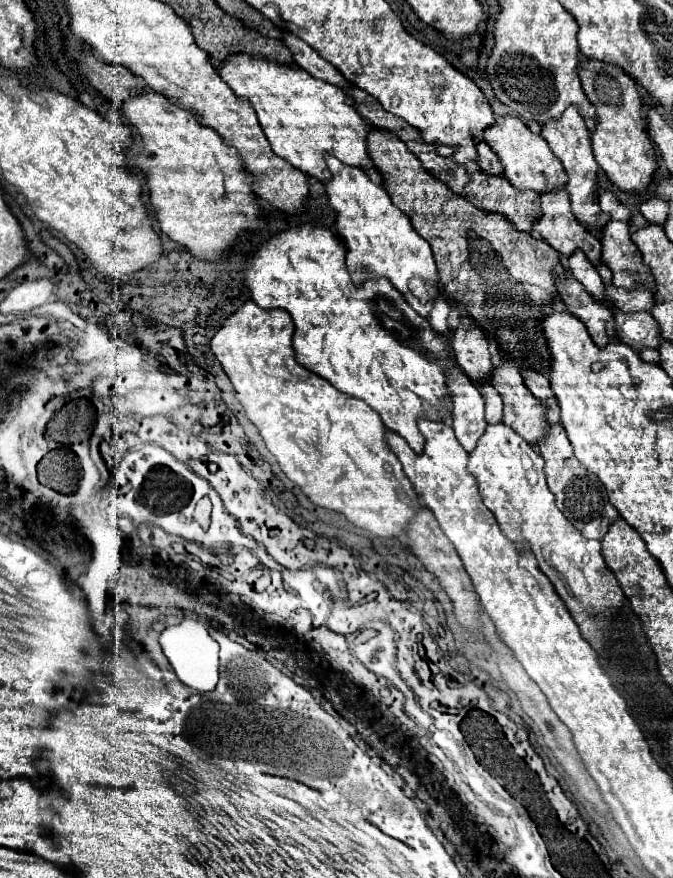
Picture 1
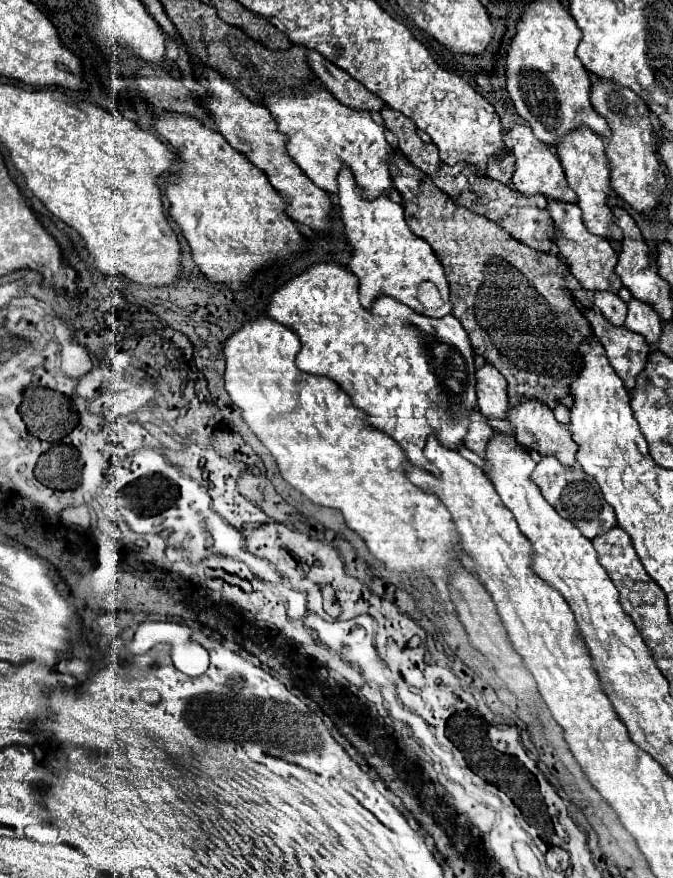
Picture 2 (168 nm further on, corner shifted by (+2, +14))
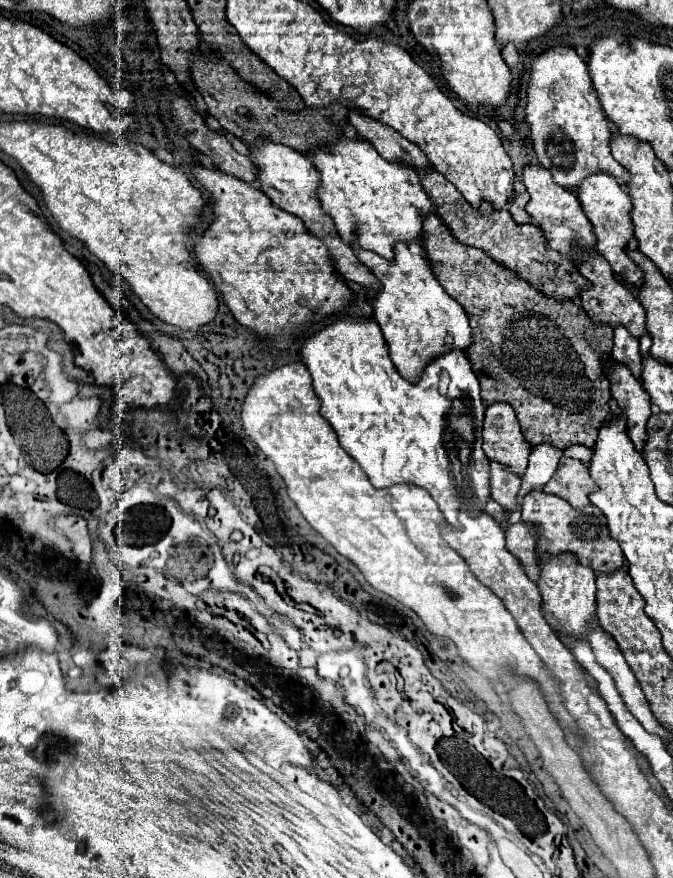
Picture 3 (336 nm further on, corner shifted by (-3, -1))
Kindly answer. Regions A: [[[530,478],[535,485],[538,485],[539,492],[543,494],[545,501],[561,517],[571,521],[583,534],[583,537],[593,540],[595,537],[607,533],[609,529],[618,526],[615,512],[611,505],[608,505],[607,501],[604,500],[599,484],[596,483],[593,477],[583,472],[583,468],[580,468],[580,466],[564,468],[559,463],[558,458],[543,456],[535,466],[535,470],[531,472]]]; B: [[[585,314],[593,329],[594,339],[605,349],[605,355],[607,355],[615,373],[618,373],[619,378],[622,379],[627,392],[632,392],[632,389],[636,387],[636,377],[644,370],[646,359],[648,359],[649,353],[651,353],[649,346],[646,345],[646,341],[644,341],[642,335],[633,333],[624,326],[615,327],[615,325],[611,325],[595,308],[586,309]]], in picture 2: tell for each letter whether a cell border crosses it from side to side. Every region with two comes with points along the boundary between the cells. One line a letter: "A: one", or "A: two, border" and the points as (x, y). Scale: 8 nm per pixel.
A: one
B: one

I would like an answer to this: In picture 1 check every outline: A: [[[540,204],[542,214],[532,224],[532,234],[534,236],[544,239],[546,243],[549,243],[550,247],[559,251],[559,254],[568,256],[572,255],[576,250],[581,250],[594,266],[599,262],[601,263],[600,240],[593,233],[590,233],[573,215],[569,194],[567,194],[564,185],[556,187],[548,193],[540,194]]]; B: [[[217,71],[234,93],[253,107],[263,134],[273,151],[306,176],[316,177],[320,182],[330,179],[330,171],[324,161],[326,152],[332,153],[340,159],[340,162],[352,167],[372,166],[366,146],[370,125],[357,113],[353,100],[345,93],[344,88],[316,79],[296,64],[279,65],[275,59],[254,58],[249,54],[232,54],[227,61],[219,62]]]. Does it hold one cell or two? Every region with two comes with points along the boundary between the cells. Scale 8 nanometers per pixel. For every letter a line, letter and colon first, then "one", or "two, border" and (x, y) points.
A: one
B: one

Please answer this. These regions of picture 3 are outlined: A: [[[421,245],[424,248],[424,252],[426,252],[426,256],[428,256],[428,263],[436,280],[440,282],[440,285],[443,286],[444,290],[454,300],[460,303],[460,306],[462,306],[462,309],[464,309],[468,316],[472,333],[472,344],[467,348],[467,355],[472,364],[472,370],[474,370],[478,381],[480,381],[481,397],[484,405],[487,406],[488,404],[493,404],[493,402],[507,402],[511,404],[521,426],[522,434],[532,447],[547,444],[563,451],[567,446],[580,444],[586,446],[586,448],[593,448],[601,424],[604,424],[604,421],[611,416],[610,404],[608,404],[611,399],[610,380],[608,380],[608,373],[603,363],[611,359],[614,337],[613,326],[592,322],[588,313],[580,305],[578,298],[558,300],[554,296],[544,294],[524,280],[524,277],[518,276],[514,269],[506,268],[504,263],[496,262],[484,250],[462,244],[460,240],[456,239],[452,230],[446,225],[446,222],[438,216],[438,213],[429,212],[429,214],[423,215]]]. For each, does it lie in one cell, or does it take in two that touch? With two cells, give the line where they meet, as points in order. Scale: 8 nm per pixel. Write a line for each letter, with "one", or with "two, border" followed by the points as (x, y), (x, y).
A: one

